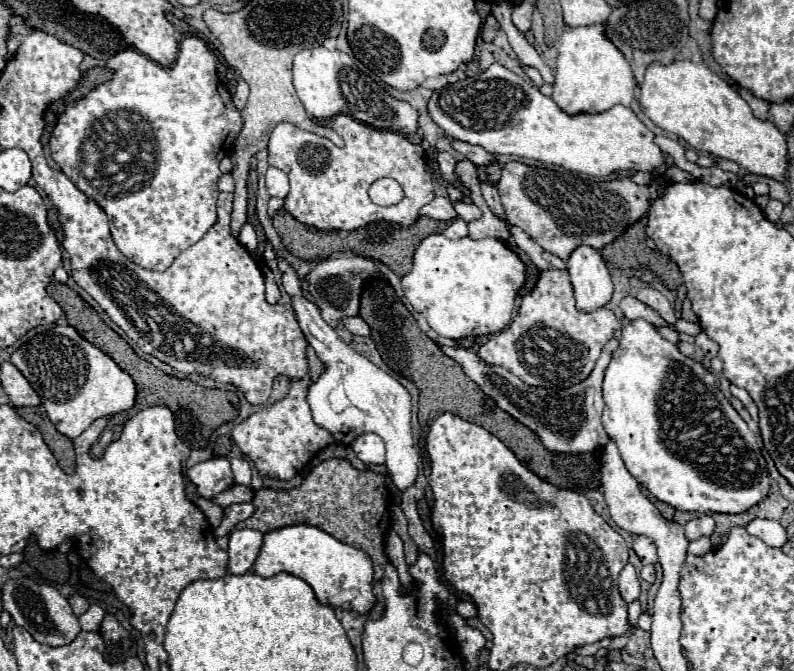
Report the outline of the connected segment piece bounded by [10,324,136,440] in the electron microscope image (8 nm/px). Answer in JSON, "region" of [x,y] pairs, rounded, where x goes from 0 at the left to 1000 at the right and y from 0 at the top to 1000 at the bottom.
{"region":[[[71,483],[68,489],[45,498],[15,528],[13,539],[48,584],[71,641],[88,656],[98,653],[118,626],[164,611],[171,596],[166,560],[86,483]]]}

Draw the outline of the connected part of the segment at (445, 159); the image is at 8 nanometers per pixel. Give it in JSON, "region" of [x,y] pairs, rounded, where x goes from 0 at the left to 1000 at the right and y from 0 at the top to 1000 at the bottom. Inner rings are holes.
{"region":[[[554,227],[552,230],[552,247],[554,247],[554,256],[562,268],[572,271],[574,262],[572,262],[572,247],[574,247],[574,238],[564,230],[564,227]]]}

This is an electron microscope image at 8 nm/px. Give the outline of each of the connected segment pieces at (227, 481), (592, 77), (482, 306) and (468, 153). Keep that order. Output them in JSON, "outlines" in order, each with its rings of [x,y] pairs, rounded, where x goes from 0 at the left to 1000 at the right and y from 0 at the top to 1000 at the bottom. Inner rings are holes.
{"outlines":[[[[267,683],[267,686],[252,689],[242,694],[234,703],[234,709],[247,724],[249,736],[257,742],[270,742],[275,733],[295,721],[295,709],[292,709],[287,683]]],[[[758,36],[720,42],[710,48],[703,75],[705,80],[700,95],[700,122],[695,128],[698,137],[693,146],[713,170],[756,170],[776,155],[791,158],[798,149],[798,110],[781,75],[776,75],[776,69],[761,57]]],[[[544,349],[521,376],[519,402],[506,411],[511,447],[559,504],[607,501],[635,492],[645,477],[647,444],[662,417],[662,393],[627,355],[564,358]]],[[[567,206],[567,215],[569,215],[569,221],[572,221],[574,227],[584,230],[584,232],[587,232],[592,241],[597,241],[597,244],[610,244],[610,241],[622,238],[622,232],[617,232],[607,218],[594,218],[594,215],[572,209],[572,206]]]]}

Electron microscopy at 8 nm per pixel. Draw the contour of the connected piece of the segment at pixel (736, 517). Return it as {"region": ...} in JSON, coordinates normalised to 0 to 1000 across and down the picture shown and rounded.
{"region":[[[950,754],[947,760],[940,760],[937,766],[894,766],[902,778],[902,790],[894,799],[897,802],[897,814],[907,814],[914,802],[914,796],[924,787],[924,784],[940,784],[945,775],[950,775],[955,769],[955,754]]]}

